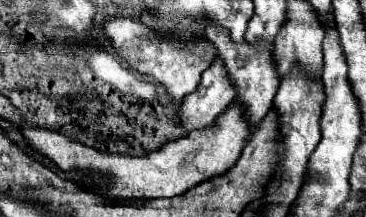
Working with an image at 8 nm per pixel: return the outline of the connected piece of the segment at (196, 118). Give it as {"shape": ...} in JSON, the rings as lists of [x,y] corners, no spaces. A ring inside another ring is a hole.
{"shape":[[[216,60],[204,74],[198,88],[186,96],[186,102],[178,108],[178,124],[184,130],[210,128],[218,114],[234,100],[234,88],[226,78],[224,66]]]}

